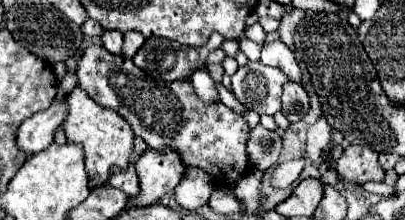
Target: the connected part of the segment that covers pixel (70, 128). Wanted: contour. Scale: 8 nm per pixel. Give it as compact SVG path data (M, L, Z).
M74 87L68 93L66 101L68 101L68 117L62 123L66 139L70 143L82 145L86 157L86 173L94 185L102 185L110 177L110 167L126 169L132 155L132 139L134 139L132 127L114 109L104 109L96 105L96 101L92 101L92 97L88 97L80 87Z

